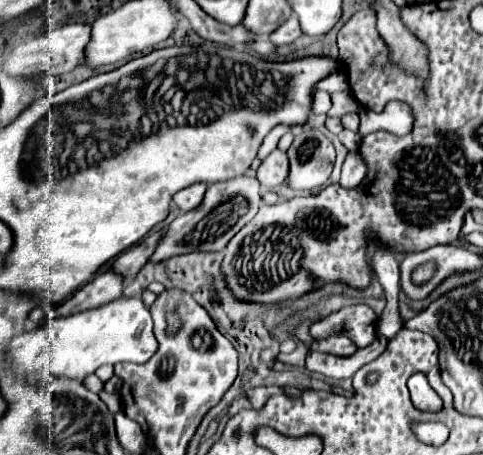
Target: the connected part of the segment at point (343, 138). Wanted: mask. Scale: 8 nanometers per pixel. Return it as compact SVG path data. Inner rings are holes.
M343 130L339 133L340 142L348 149L348 151L356 151L361 143L361 136L358 133Z

